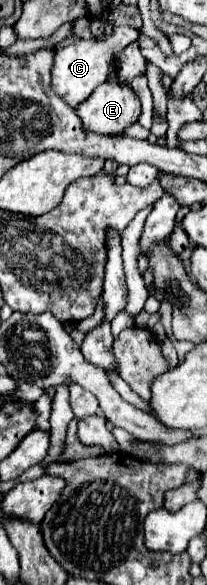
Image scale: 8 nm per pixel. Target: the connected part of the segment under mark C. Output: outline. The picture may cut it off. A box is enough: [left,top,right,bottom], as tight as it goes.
[52,26,138,106]

